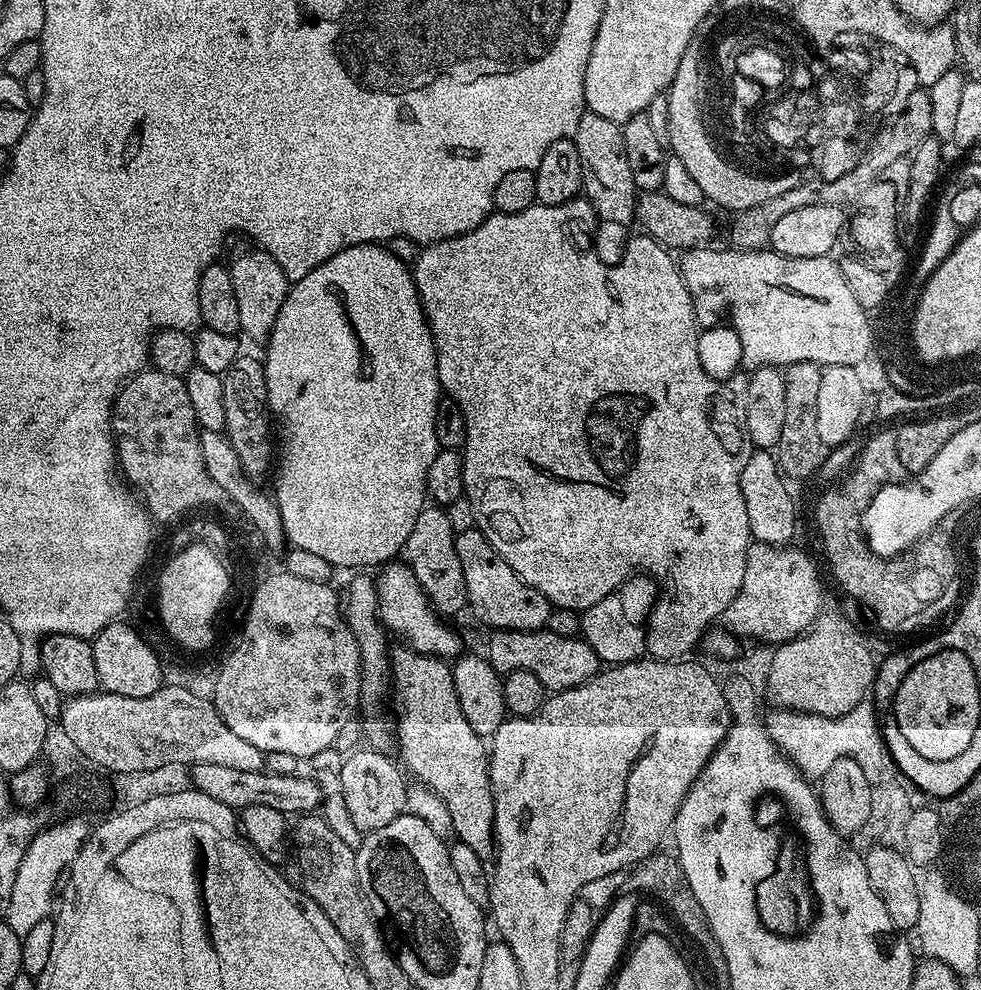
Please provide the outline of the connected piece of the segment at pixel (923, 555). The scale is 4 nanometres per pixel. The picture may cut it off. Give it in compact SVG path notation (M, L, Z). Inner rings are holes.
M895 427L879 429L866 452L860 452L853 470L838 490L826 491L814 508L814 518L826 560L839 586L852 598L868 608L877 624L890 632L900 624L920 615L928 606L939 603L938 594L954 572L954 558L950 552L950 520L937 531L923 537L914 547L895 557L875 555L864 539L863 514L874 494L885 484L901 483L902 468L896 460L894 444L898 443Z

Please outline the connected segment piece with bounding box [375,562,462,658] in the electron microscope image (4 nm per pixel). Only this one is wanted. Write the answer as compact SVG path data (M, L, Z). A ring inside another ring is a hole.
M389 562L379 569L380 576L375 577L380 623L393 637L401 636L407 647L427 656L455 658L461 655L460 636L451 628L451 623L433 608L428 596L420 588L418 578L409 570L407 563Z

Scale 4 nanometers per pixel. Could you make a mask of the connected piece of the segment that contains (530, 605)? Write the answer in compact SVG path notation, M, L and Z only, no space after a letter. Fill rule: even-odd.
M477 527L457 532L456 549L458 550L458 562L462 562L462 576L466 578L467 607L470 612L472 608L473 614L485 624L485 629L540 630L547 625L554 606L545 596L538 594L534 586L525 584L523 578L502 559L498 550L494 550L487 532L481 532Z

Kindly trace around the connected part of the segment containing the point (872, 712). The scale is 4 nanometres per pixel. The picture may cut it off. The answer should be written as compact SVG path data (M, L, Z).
M871 703L854 706L854 710L841 716L819 716L813 712L794 712L782 707L777 707L775 711L763 717L763 726L777 749L787 756L793 766L803 776L808 777L809 781L819 781L820 776L826 774L830 766L834 766L834 762L849 756L858 762L858 766L862 766L862 774L866 774L871 784L878 783L888 748L884 744L878 713Z

